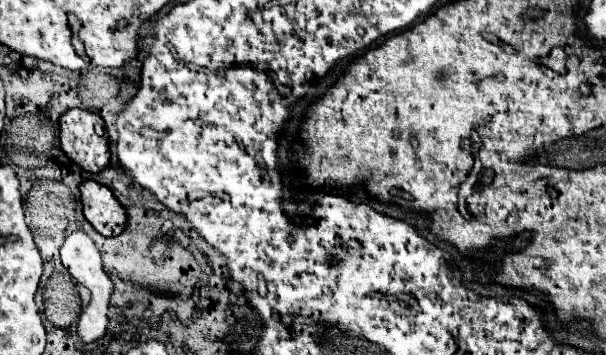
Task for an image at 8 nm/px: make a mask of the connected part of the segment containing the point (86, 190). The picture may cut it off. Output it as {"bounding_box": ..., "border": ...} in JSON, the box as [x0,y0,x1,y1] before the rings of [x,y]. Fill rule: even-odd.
{"bounding_box":[81,180,127,236],"border":[[[93,180],[81,184],[81,204],[87,222],[103,236],[117,236],[125,230],[127,212],[113,192]]]}

